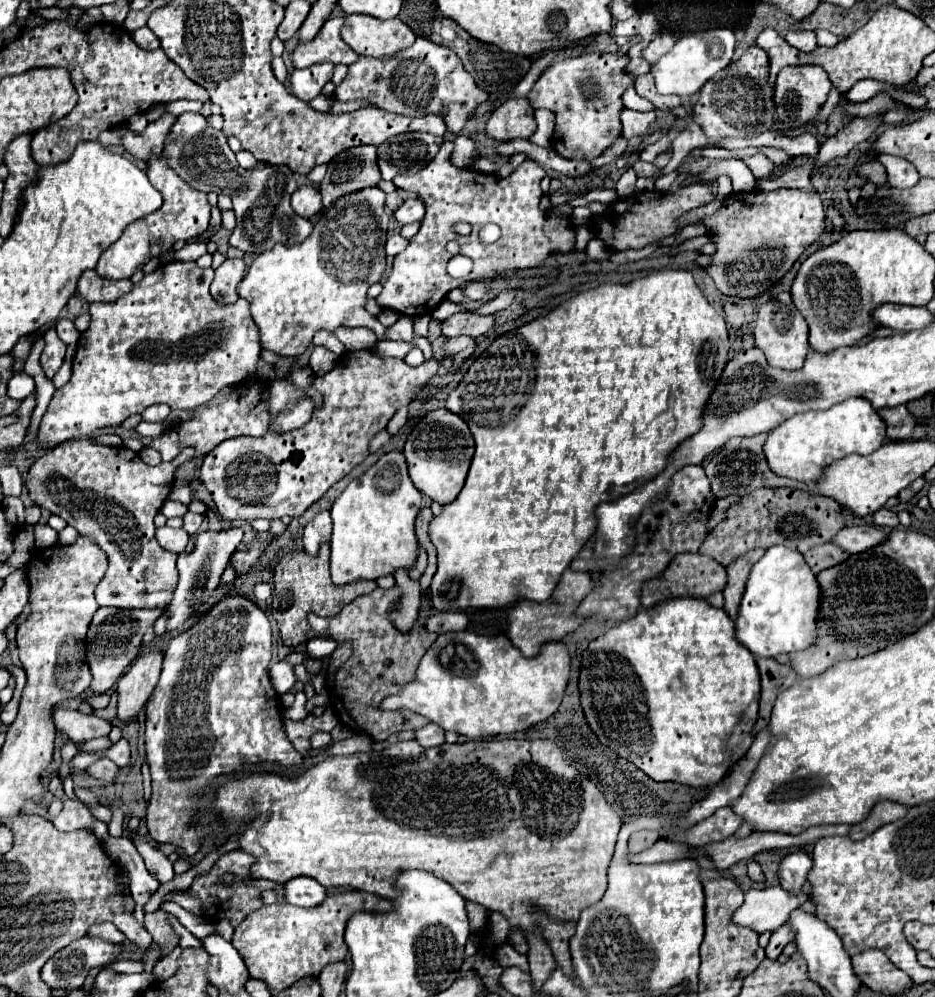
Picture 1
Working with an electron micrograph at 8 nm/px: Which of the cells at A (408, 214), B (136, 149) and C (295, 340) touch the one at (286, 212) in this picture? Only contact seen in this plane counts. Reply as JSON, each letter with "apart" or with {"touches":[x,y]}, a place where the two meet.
{"A":"apart","B":{"touches":[167,135]},"C":{"touches":[287,245]}}

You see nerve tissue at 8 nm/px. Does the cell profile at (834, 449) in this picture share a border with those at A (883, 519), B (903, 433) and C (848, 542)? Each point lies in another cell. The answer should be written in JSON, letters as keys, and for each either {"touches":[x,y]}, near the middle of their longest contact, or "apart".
{"A":"apart","B":{"touches":[883,424]},"C":"apart"}

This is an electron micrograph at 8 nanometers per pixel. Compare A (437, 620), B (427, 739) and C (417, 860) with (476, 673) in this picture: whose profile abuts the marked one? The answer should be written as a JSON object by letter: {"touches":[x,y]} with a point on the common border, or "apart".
{"A":{"touches":[453,631]},"B":{"touches":[438,725]},"C":{"touches":[486,739]}}

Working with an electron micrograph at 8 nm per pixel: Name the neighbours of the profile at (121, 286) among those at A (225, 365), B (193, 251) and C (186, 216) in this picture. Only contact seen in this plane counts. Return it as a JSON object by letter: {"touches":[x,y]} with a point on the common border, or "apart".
{"A":{"touches":[114,300]},"B":"apart","C":{"touches":[108,278]}}

